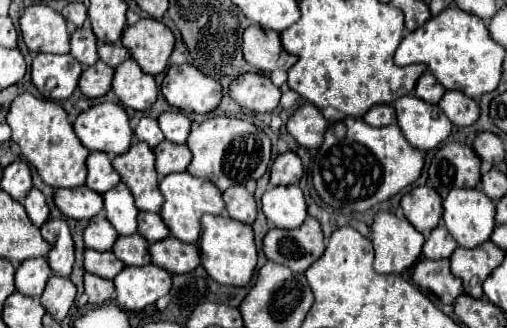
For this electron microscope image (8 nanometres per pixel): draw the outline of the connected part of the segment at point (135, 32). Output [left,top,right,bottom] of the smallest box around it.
[121,20,175,74]

